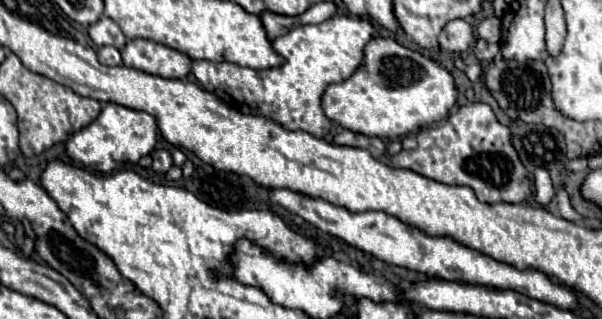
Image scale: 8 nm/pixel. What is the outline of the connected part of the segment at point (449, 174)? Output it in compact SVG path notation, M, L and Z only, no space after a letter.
M484 102L460 106L456 114L432 128L422 128L416 136L418 148L392 156L394 168L408 168L442 184L468 186L486 204L522 204L532 198L532 180L512 146L510 128L500 124L492 108Z

